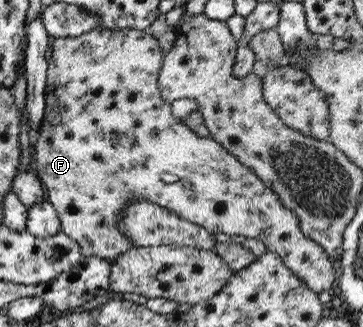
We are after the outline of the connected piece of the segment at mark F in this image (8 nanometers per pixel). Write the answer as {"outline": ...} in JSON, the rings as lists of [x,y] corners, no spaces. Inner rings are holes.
{"outline":[[[96,27],[76,37],[54,38],[51,45],[49,45],[49,49],[50,60],[47,62],[45,88],[43,91],[44,110],[37,136],[32,138],[31,148],[34,153],[32,157],[36,159],[36,177],[41,181],[45,191],[45,200],[51,203],[56,210],[59,219],[59,231],[71,237],[80,246],[83,256],[100,256],[112,263],[119,253],[132,248],[131,241],[117,228],[117,219],[119,218],[119,213],[132,200],[144,200],[161,208],[169,209],[180,219],[198,224],[212,235],[224,233],[224,235],[229,235],[232,239],[235,239],[237,236],[257,239],[260,243],[263,243],[266,250],[270,250],[277,256],[280,256],[280,261],[314,293],[330,291],[334,287],[332,283],[334,283],[334,279],[337,277],[337,267],[324,255],[323,249],[317,242],[312,241],[299,230],[297,217],[281,204],[279,197],[269,187],[266,187],[256,177],[254,172],[250,172],[248,168],[245,168],[236,157],[231,156],[217,141],[210,137],[196,135],[185,123],[171,115],[169,104],[160,97],[159,89],[157,88],[157,77],[163,53],[159,49],[159,43],[150,33],[145,30],[130,28],[102,29]],[[180,179],[188,179],[190,181],[193,187],[192,192],[188,192],[182,187]]]}

